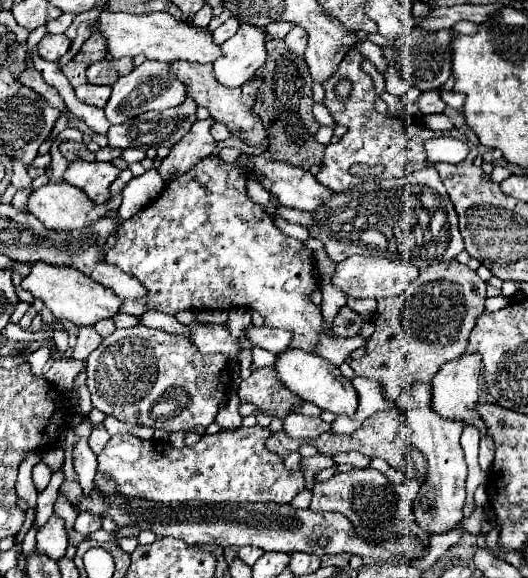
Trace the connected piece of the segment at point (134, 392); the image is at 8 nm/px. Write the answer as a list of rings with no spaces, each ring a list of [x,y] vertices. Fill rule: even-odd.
[[[133,326],[125,330],[115,330],[111,336],[103,338],[97,350],[87,358],[87,386],[91,392],[93,408],[103,414],[111,414],[121,422],[133,422],[143,426],[155,426],[161,430],[193,430],[195,426],[209,426],[215,420],[217,406],[221,398],[229,392],[231,374],[227,356],[211,354],[203,356],[185,336],[173,336],[165,330]]]

